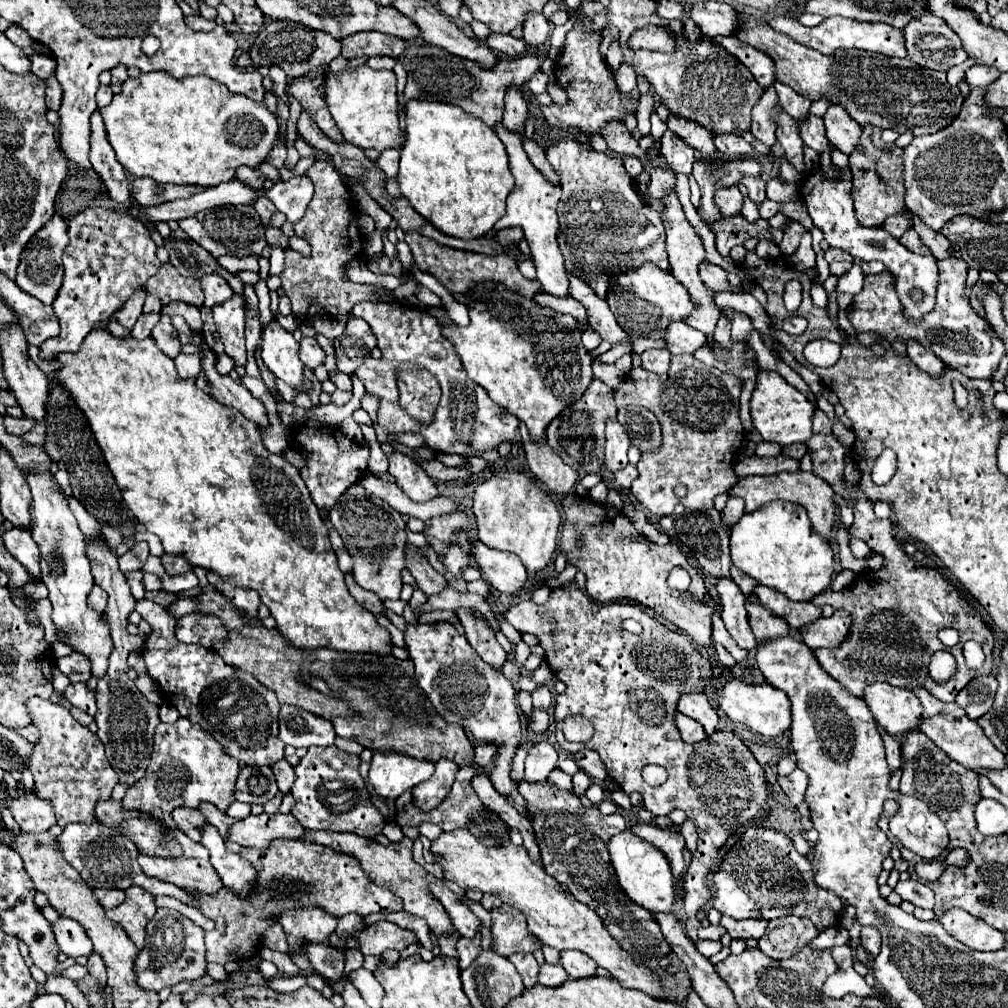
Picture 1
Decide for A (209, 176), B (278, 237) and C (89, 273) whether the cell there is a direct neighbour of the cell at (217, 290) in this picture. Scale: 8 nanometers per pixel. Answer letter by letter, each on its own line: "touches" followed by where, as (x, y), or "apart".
A: apart
B: apart
C: apart

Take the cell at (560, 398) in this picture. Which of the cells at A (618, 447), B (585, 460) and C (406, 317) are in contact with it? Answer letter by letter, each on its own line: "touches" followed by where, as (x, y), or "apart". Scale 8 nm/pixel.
A: apart
B: touches (552, 420)
C: touches (474, 380)

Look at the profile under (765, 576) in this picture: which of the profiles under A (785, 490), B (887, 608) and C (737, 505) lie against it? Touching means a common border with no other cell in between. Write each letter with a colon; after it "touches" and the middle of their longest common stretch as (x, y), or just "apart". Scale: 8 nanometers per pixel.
A: touches (802, 507)
B: touches (819, 593)
C: touches (738, 520)

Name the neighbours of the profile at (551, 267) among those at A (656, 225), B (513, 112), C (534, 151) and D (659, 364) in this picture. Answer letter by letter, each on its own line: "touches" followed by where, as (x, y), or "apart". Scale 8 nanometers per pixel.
A: touches (558, 229)
B: touches (508, 129)
C: touches (534, 165)
D: apart

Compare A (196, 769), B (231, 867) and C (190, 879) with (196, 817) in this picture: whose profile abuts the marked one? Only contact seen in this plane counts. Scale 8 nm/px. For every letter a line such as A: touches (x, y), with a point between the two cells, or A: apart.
A: touches (177, 807)
B: touches (201, 831)
C: touches (187, 835)

